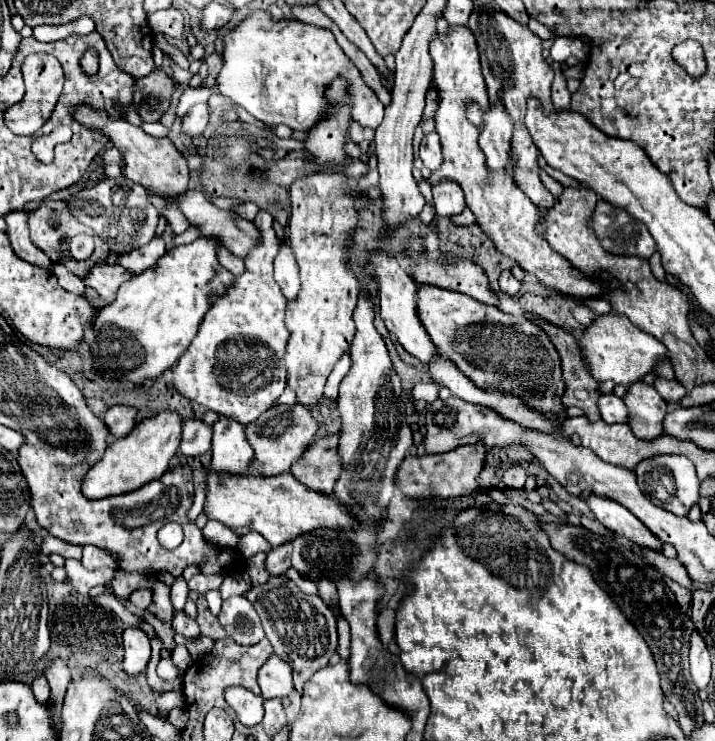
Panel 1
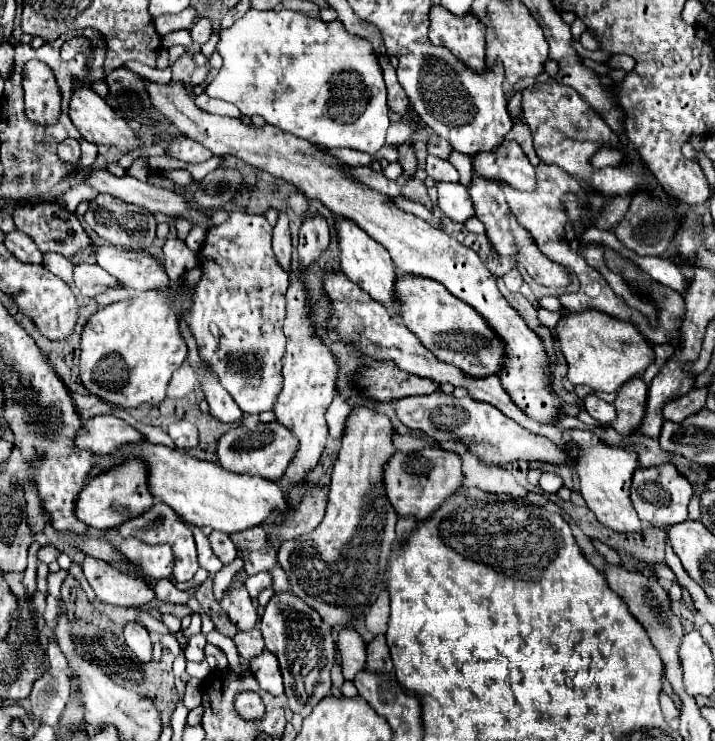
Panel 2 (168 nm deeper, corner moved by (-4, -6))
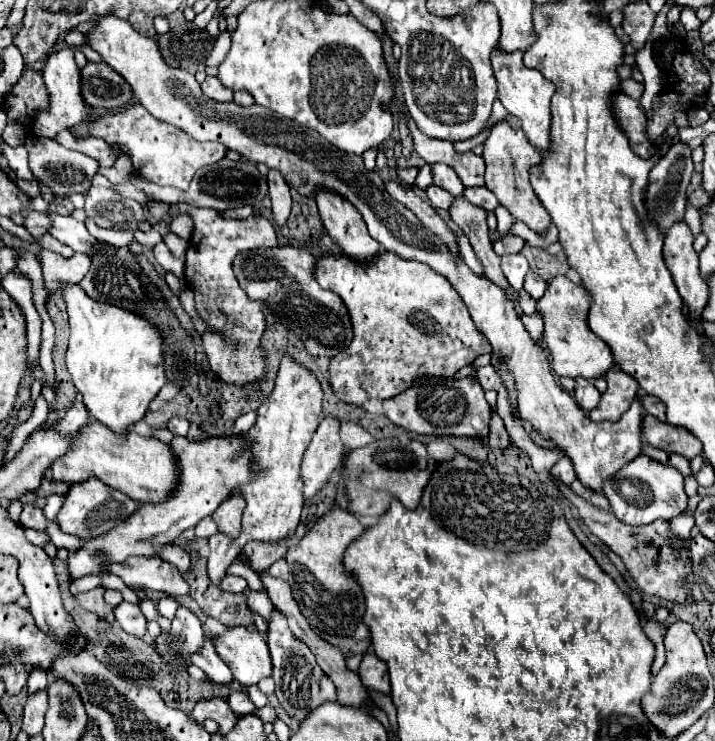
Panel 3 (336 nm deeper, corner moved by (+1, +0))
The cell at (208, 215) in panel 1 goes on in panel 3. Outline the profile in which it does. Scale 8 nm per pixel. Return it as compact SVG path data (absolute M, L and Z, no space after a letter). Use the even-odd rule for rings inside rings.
M29 137L25 141L27 151L29 151L29 169L33 171L33 175L41 181L45 181L57 195L67 197L73 193L81 193L85 195L87 189L91 187L93 177L99 173L99 163L79 151L71 151L67 147L63 147L61 143L57 143L55 139L47 139L47 137Z

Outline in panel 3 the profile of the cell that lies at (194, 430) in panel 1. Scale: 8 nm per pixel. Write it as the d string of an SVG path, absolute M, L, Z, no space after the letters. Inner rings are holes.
M173 417L173 419L167 423L167 429L169 429L173 435L187 435L187 431L189 431L189 421L183 419L183 417Z

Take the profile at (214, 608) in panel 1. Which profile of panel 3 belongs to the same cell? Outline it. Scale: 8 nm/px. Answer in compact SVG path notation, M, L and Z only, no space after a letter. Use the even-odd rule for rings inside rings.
M97 421L85 427L83 435L73 443L73 447L51 467L53 481L79 485L91 477L101 479L105 485L141 503L163 503L171 497L173 491L177 491L181 483L177 457L171 445L161 443L159 439L145 439L137 433L123 437Z

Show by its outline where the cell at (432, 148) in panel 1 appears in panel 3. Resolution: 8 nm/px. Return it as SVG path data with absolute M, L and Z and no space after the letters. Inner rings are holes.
M433 163L431 173L433 173L433 183L447 189L451 195L459 197L463 193L463 183L453 167L449 167L445 163Z

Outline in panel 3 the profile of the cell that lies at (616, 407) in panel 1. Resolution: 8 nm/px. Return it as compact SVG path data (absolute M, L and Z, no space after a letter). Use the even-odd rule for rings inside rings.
M577 377L575 383L577 383L577 385L575 385L575 401L579 403L581 409L585 409L585 411L593 411L593 409L599 405L601 393L595 389L593 381L587 381L587 379Z

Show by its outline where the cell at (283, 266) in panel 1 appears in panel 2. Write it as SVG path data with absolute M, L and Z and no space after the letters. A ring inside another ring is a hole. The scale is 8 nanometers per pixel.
M284 211L278 213L278 223L274 227L274 239L272 239L272 247L274 253L280 261L280 265L290 271L290 253L292 253L292 245L290 245L290 229L288 229L288 215Z

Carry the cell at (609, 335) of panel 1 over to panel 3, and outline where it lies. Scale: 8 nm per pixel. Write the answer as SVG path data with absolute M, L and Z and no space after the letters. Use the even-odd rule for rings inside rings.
M555 277L549 283L547 293L537 301L537 311L543 313L545 321L543 341L553 357L553 371L559 377L585 377L593 381L607 375L607 371L615 365L609 345L603 343L587 325L589 309L591 295L583 287L573 285L567 277Z

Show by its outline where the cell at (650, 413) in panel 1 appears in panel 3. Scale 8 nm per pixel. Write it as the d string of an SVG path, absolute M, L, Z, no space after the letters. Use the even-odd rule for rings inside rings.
M613 367L605 375L605 379L607 391L601 395L601 403L597 405L597 409L589 413L589 419L595 423L619 421L619 417L629 409L639 391L639 383L621 367Z

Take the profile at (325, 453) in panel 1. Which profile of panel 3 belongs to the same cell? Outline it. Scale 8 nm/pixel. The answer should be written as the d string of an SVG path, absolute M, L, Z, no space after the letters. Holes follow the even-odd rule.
M249 541L243 547L245 555L251 559L251 565L255 571L265 571L271 567L277 559L285 557L287 551L287 541L275 541L275 543L265 543L265 541Z

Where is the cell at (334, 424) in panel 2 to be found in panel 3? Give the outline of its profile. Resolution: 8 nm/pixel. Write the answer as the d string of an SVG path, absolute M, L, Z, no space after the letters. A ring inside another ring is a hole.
M325 415L311 445L305 451L301 465L301 477L305 483L305 497L313 497L319 487L329 479L331 471L343 461L343 443L339 439L341 421L335 415Z

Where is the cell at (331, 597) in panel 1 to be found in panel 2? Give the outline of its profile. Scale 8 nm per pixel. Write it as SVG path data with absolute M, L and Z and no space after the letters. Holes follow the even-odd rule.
M342 629L338 635L338 653L346 681L354 681L356 673L364 669L366 661L366 645L362 637L354 629Z

